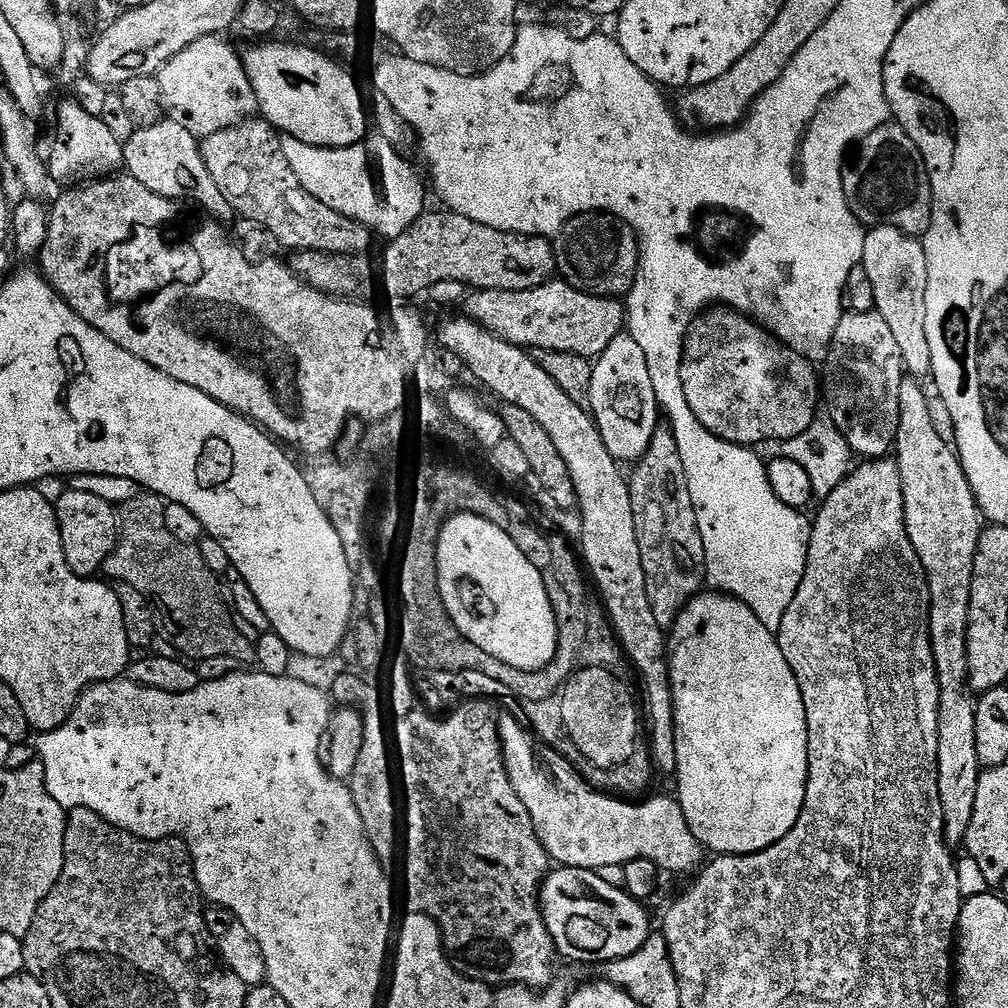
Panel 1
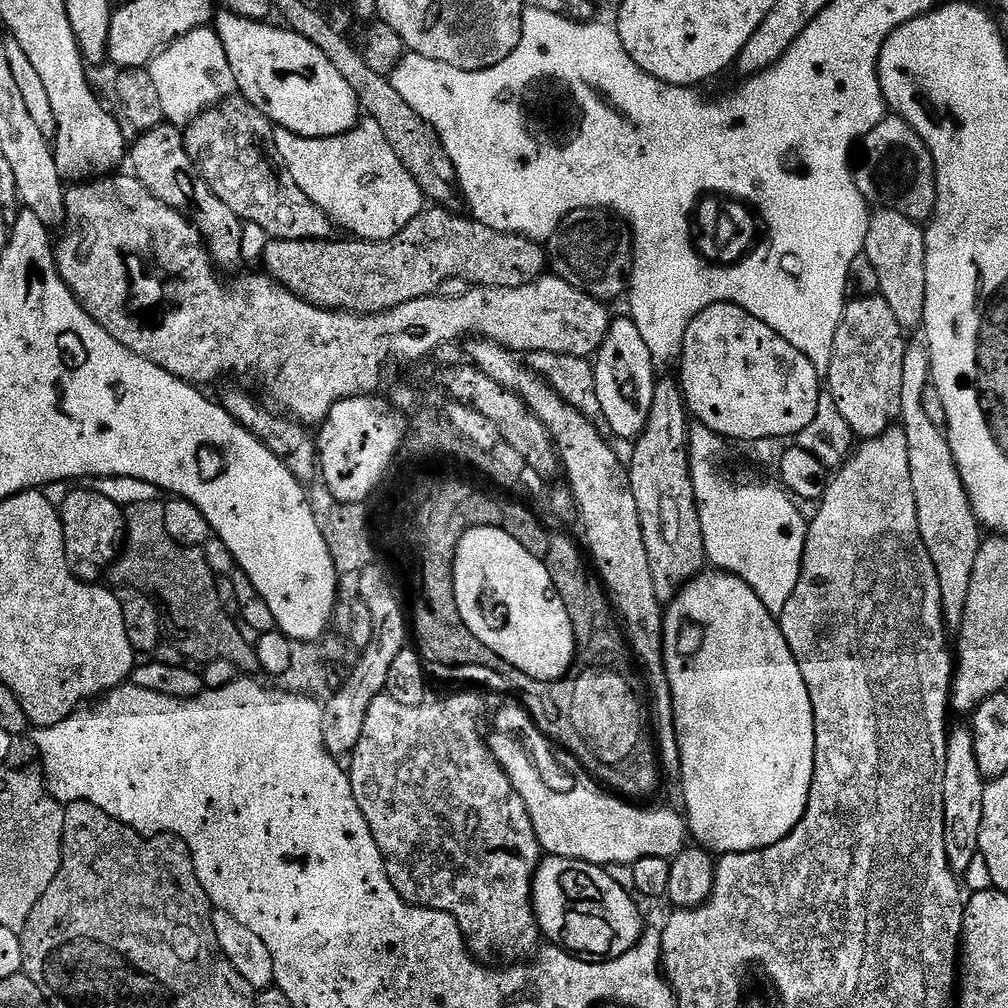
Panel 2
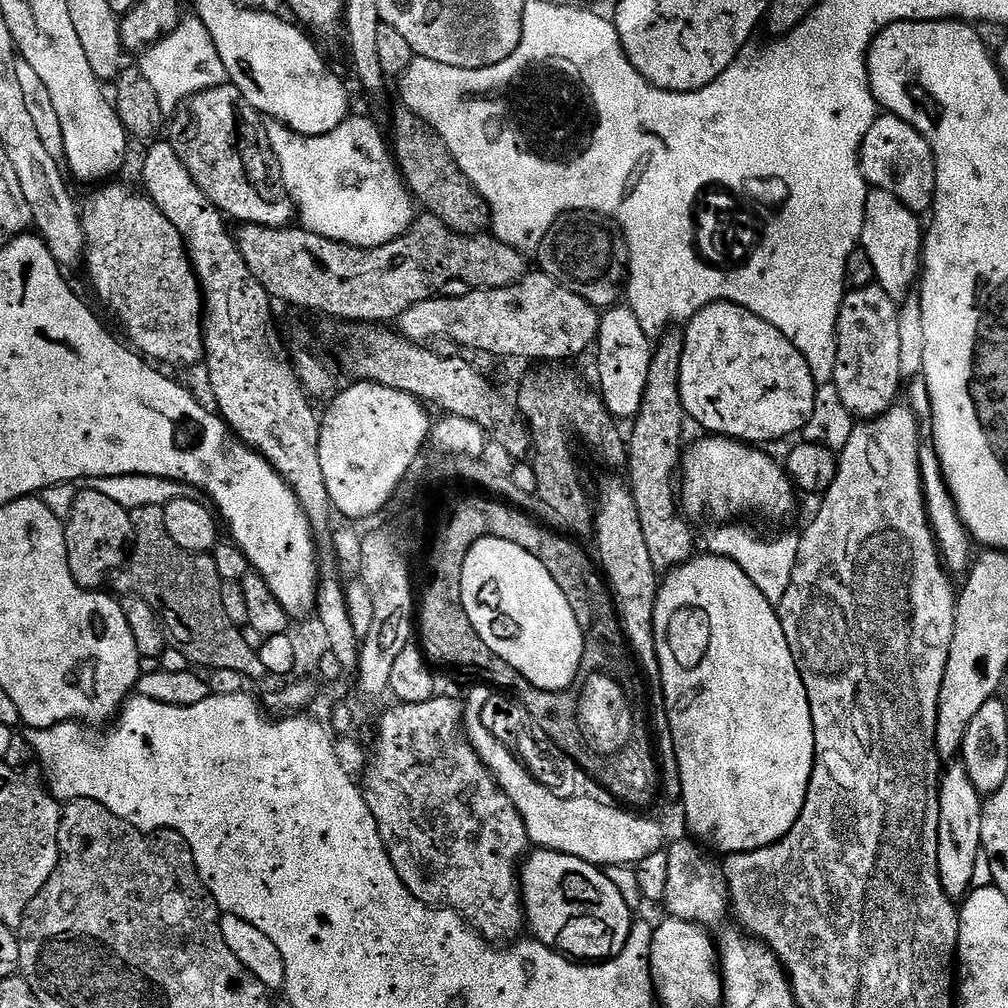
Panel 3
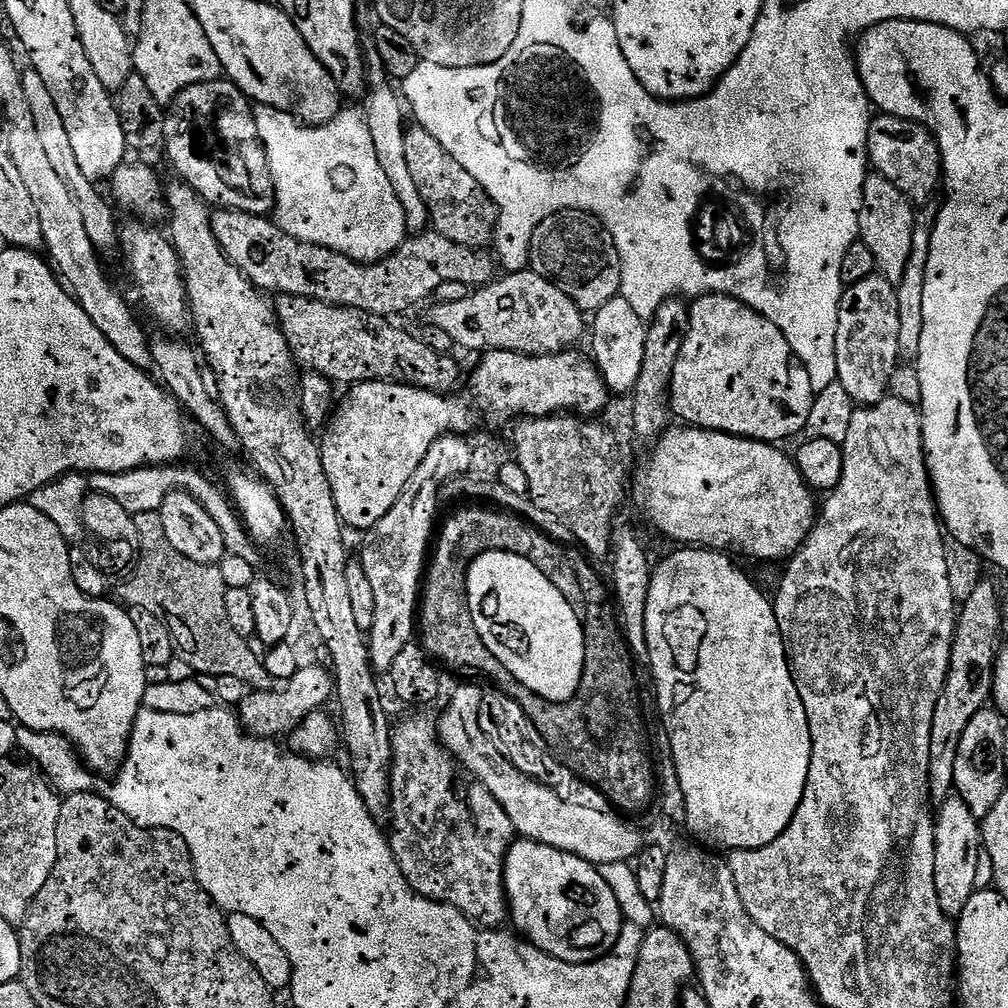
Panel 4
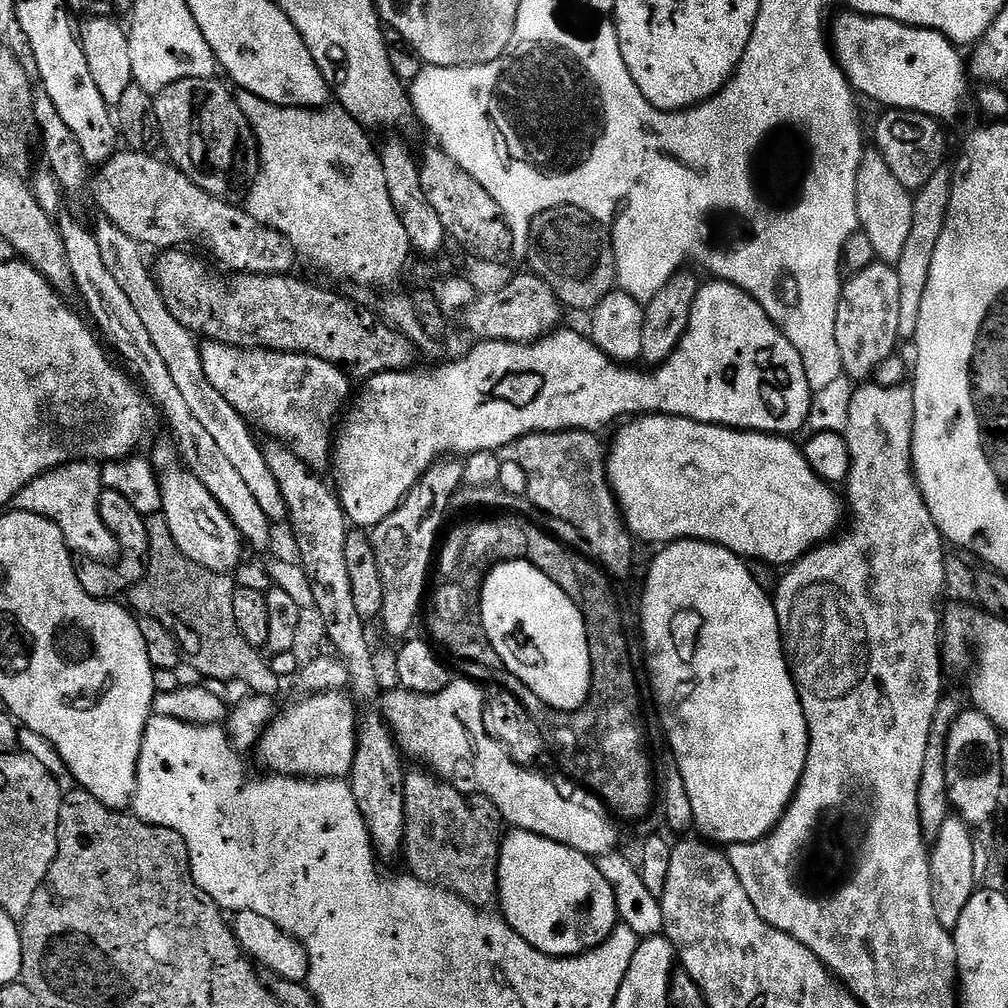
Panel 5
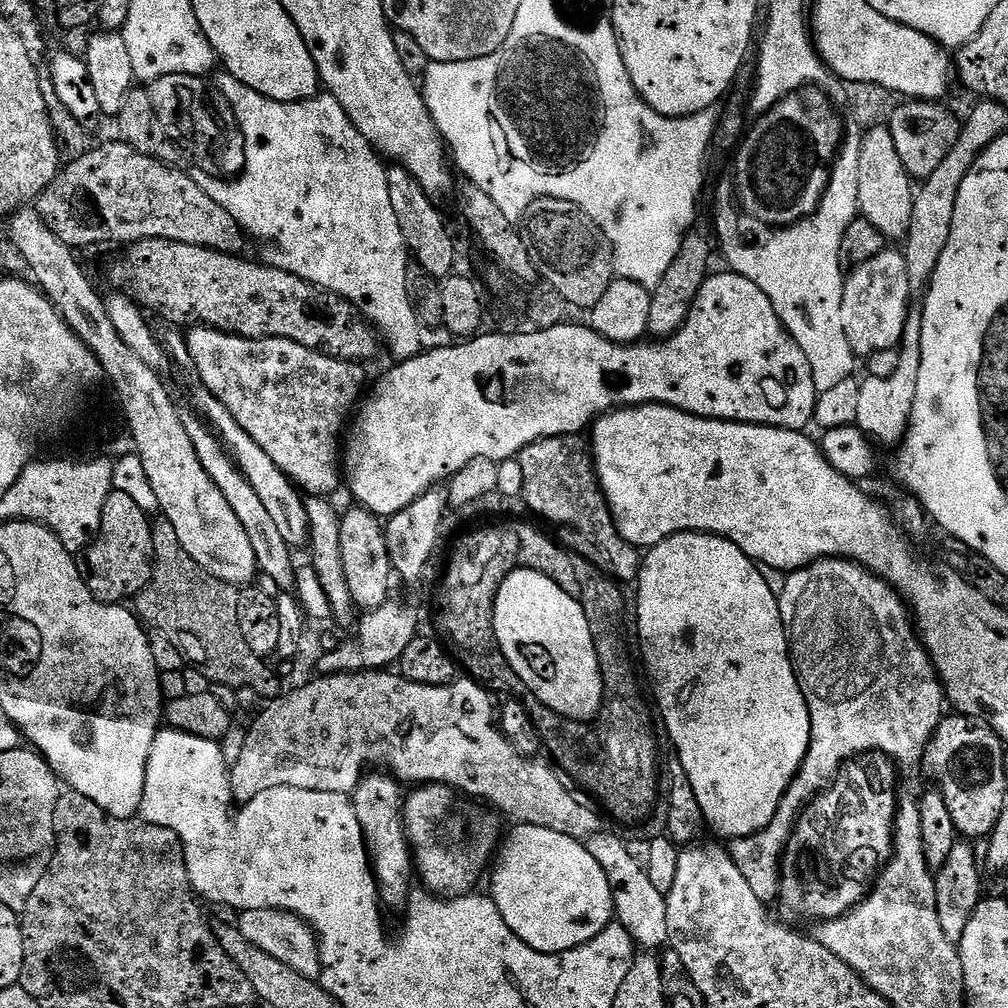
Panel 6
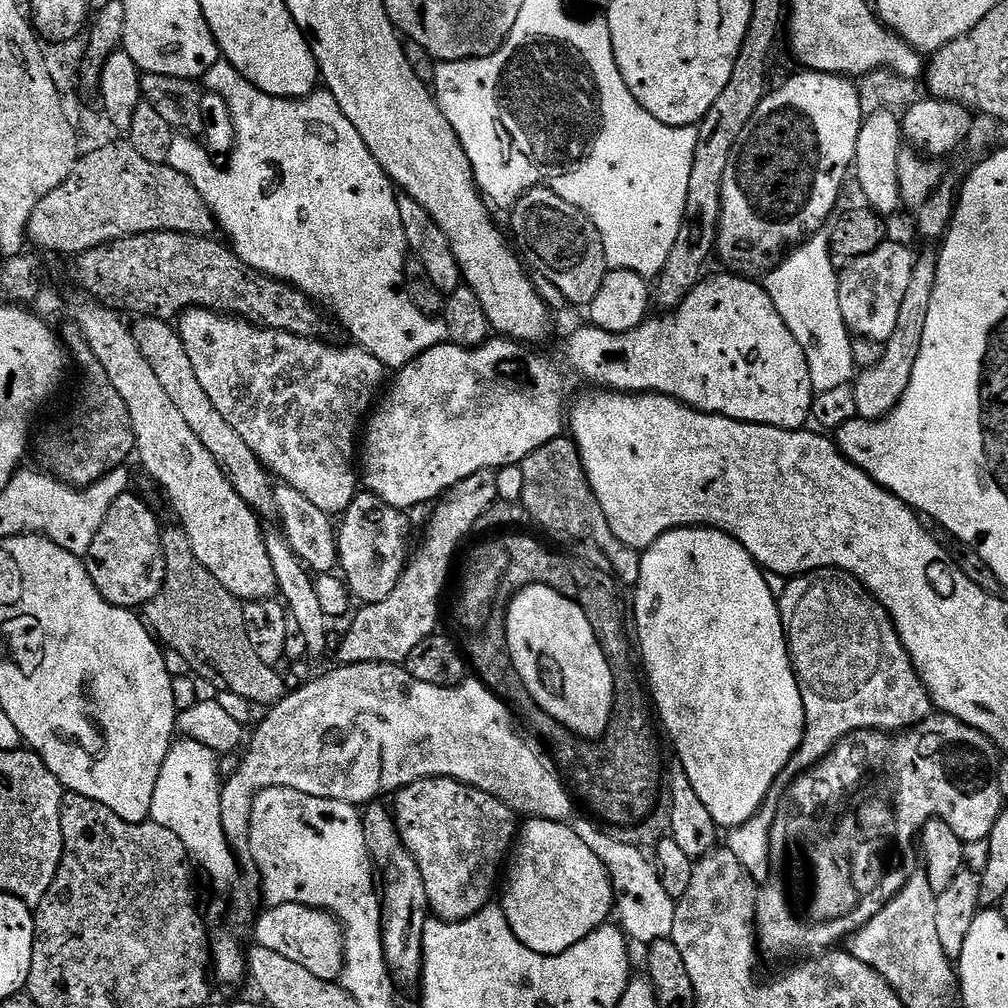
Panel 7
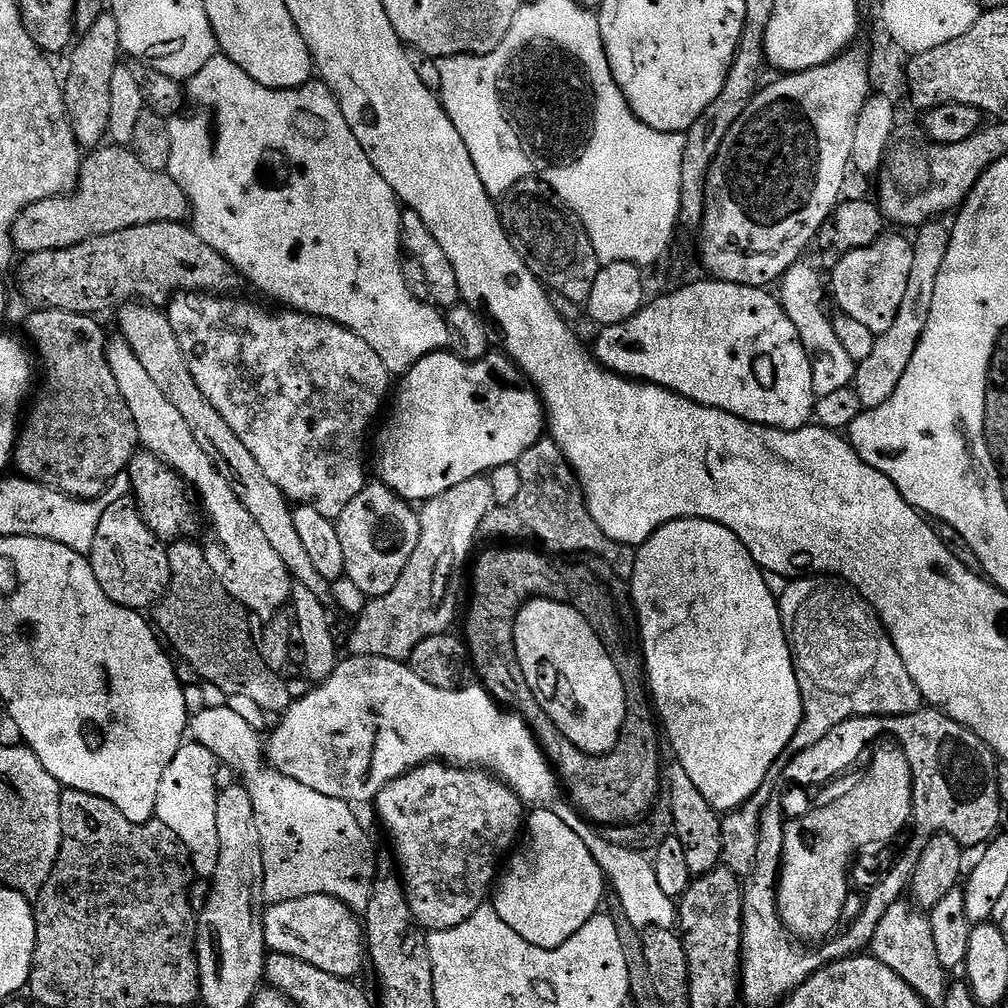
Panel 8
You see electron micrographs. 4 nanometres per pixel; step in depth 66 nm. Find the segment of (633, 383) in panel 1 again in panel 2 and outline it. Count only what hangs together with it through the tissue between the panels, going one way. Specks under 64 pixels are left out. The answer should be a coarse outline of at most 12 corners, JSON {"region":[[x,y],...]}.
{"region":[[631,318],[611,321],[594,357],[607,431],[648,425],[658,373]]}

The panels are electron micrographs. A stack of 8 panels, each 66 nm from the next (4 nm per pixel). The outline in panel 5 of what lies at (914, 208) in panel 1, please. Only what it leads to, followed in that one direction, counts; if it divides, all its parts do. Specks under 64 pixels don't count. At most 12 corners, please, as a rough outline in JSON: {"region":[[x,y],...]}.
{"region":[[888,110],[875,149],[904,188],[946,164],[941,121]]}

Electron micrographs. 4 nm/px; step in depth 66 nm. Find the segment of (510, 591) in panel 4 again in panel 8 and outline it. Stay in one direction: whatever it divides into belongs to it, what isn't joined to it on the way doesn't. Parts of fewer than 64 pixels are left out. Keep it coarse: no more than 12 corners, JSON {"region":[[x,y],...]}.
{"region":[[531,604],[520,675],[580,752],[616,740],[620,680],[588,624]]}

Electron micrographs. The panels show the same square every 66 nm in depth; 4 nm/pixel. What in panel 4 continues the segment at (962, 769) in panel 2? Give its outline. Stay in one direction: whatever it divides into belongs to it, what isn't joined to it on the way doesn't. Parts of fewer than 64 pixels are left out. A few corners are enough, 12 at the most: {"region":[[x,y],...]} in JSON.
{"region":[[953,794],[936,817],[938,902],[959,918],[977,892],[982,824]]}

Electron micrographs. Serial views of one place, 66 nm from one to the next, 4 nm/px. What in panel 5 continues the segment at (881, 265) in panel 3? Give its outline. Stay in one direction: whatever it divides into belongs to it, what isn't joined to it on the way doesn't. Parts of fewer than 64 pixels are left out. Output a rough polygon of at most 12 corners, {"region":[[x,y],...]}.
{"region":[[865,151],[856,197],[877,261],[895,266],[914,196],[880,151]]}

